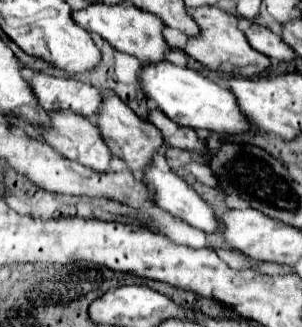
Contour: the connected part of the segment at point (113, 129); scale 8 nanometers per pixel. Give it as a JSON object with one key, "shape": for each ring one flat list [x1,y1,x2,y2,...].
{"shape":[[104,93,104,105,100,107,100,111,98,111,98,115,94,117,94,121,96,121,96,125,100,127,102,137,104,137,106,145,110,147,110,151,112,151,116,157,120,157,120,159,130,167,130,171,132,171,134,175,140,175,140,177,142,177,142,173,144,173,144,171,150,167,150,163,154,161,154,155,164,147,164,141,162,141,160,131,158,131,152,123,140,119,126,103,122,103,122,101,118,99,118,95,114,95,114,93]]}

